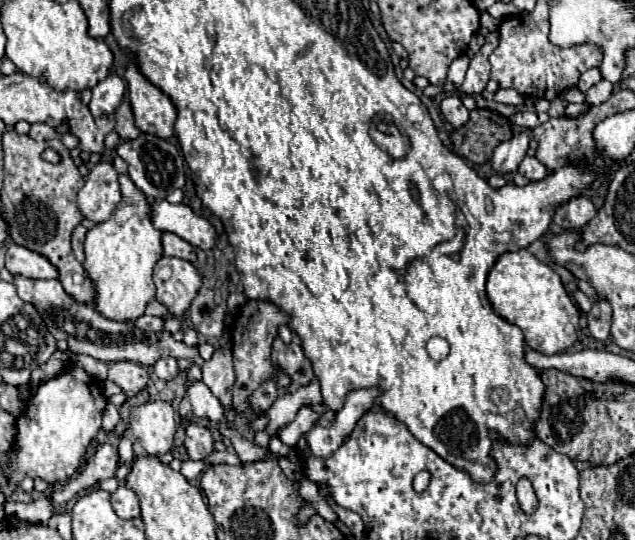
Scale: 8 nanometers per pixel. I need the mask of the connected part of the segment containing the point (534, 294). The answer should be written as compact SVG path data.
M526 248L504 252L488 272L486 294L494 312L524 332L526 344L542 354L554 354L570 348L578 339L580 310L566 294L560 276L540 262Z

